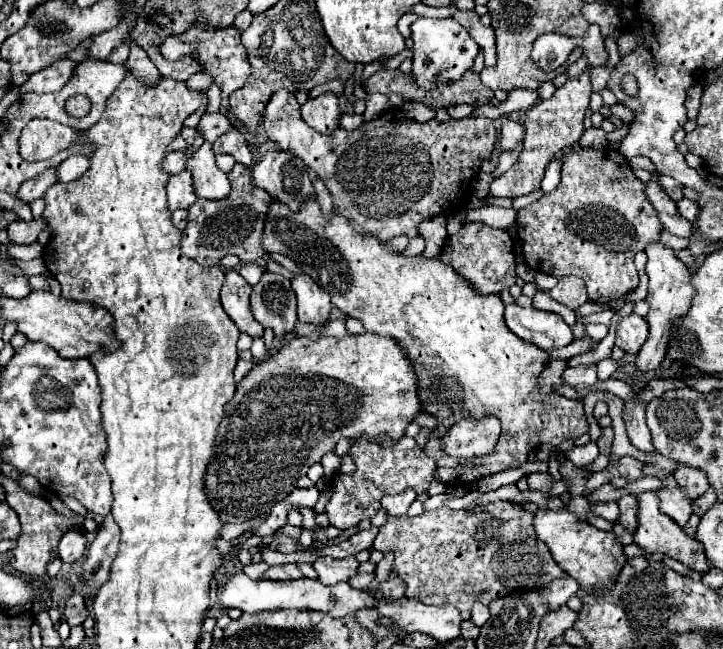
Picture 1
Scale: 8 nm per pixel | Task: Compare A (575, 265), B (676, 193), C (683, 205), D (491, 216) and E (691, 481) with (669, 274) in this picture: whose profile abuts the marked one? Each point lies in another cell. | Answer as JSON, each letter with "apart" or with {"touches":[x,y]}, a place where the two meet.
{"A":{"touches":[648,242]},"B":"apart","C":"apart","D":"apart","E":"apart"}

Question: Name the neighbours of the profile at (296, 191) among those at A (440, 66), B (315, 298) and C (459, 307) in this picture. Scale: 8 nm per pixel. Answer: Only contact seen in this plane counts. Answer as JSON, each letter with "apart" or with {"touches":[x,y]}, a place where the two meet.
{"A":"apart","B":"apart","C":{"touches":[290,206]}}

